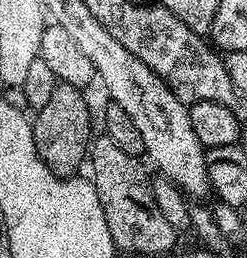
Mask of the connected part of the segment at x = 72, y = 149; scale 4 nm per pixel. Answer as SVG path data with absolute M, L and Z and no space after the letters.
M57 82L54 93L50 93L50 101L35 112L31 120L32 136L36 151L48 168L61 177L68 177L80 162L85 162L86 148L93 138L92 115L88 112L88 103L84 100L85 92L69 83Z

